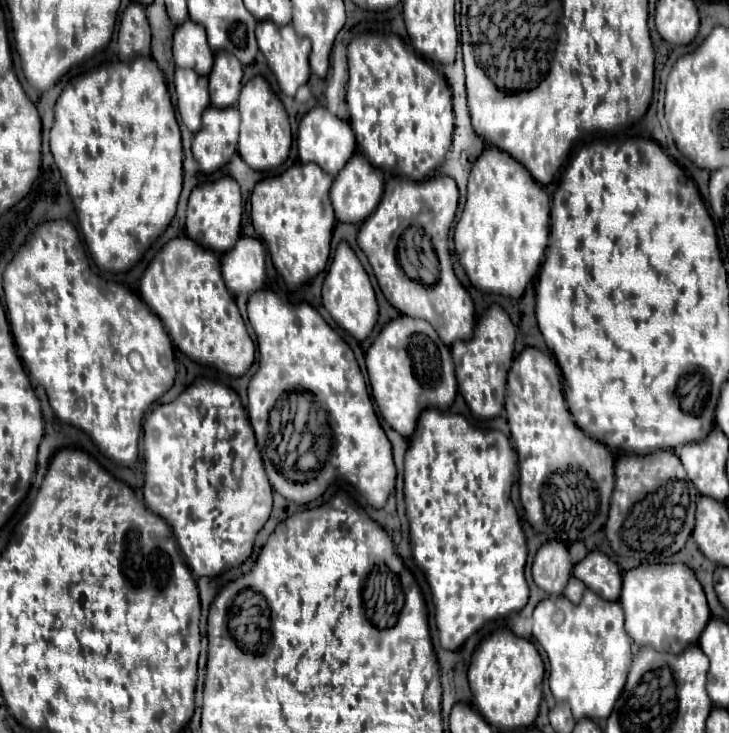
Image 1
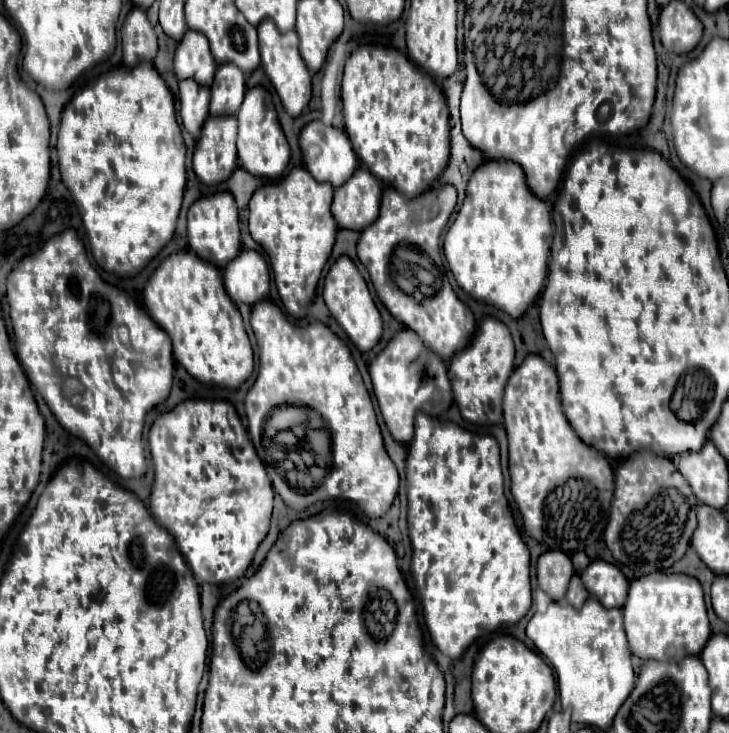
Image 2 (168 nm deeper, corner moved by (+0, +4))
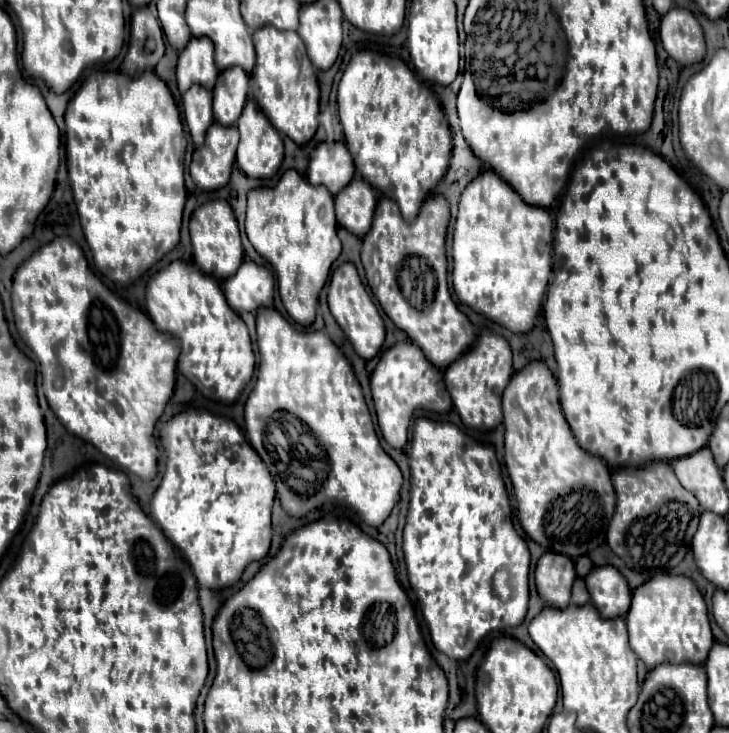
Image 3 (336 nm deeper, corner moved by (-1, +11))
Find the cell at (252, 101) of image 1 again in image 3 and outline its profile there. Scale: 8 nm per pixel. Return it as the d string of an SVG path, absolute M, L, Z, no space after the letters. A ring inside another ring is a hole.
M253 98L247 100L247 104L245 104L245 108L243 108L243 112L237 120L237 128L241 132L241 144L237 148L239 170L245 172L251 178L271 178L271 176L275 176L279 172L281 162L283 162L283 140Z

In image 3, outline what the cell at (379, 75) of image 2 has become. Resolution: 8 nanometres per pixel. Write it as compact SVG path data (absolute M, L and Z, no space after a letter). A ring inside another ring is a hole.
M361 50L349 60L343 72L337 92L337 104L339 104L339 118L345 134L345 144L353 156L357 172L381 194L393 198L399 204L405 220L413 220L423 200L431 194L431 190L447 172L453 148L449 122L445 120L437 96L427 84L417 80L417 74L401 58L371 50Z

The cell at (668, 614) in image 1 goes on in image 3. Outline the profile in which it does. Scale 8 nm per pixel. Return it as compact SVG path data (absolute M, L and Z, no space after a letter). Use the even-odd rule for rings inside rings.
M661 572L635 588L625 620L631 650L645 662L649 670L663 662L703 664L713 644L705 600L695 582L687 576Z

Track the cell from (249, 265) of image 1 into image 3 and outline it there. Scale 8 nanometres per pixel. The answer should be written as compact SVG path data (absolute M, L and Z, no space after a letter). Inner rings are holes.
M245 260L241 268L223 280L223 292L235 312L257 312L259 306L273 306L275 278L269 268Z

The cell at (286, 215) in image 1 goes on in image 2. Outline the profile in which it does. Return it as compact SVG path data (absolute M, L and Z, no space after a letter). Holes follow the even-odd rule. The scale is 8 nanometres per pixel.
M294 167L280 183L270 183L270 185L260 187L252 195L250 205L248 205L250 207L250 217L248 217L250 235L268 255L284 309L294 319L302 319L306 315L308 305L312 303L318 279L322 275L322 269L334 247L334 237L336 237L338 227L330 213L332 195L334 195L334 187L330 183L316 183L316 179L312 179L312 175L304 167Z

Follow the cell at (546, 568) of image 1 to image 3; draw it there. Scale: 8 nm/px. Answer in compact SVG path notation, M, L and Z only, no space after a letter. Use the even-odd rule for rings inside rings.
M545 552L535 570L535 582L539 596L547 606L565 608L571 600L571 584L577 578L573 560L557 552Z

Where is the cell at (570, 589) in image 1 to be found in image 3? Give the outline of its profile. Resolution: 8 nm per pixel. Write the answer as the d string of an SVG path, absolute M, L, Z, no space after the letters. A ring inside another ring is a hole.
M577 578L577 580L573 582L571 602L573 602L573 604L577 604L577 606L583 606L583 604L587 604L587 602L589 602L589 592L587 592L587 588L585 588L583 578Z

